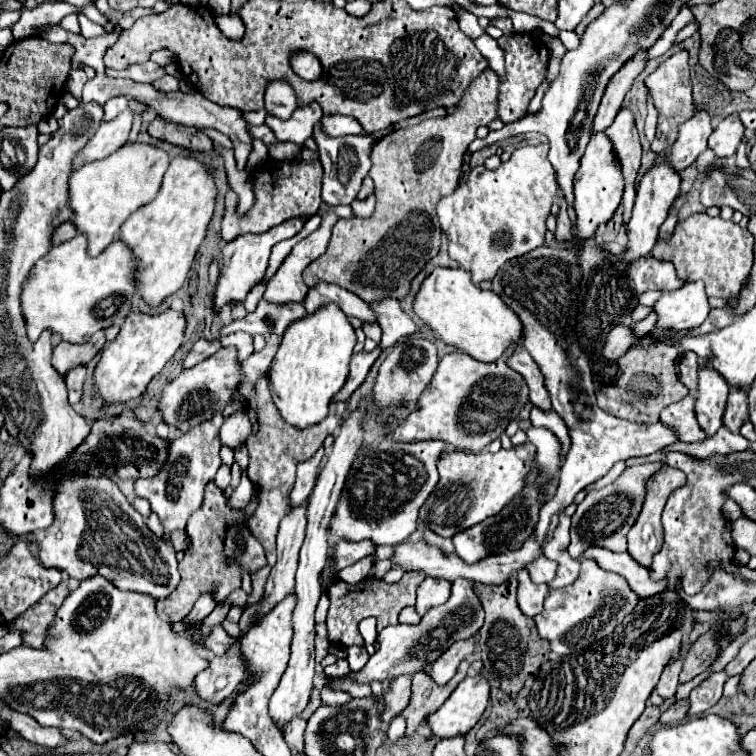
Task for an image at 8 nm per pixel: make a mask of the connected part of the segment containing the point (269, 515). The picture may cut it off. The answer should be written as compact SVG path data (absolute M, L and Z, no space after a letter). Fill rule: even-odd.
M260 378L254 386L256 394L246 400L248 404L248 416L252 422L252 434L248 436L248 454L250 454L250 464L248 464L248 478L252 484L258 488L258 506L248 518L248 528L252 530L254 538L264 546L268 564L274 566L276 562L276 532L278 524L284 518L284 514L290 510L290 490L294 484L294 474L296 474L296 464L308 460L330 436L346 410L346 402L332 402L330 404L330 414L324 422L310 426L306 430L298 430L288 426L282 418L280 412L276 410L272 396L270 396L270 384L266 378Z

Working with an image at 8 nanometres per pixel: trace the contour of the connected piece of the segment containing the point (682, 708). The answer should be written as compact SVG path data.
M688 698L686 700L676 700L662 716L660 716L660 722L662 724L672 724L672 722L682 722L688 714L688 708L690 708L690 702Z

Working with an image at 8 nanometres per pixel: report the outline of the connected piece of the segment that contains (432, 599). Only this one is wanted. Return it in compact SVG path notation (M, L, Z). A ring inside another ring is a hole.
M426 578L418 586L418 600L416 600L416 612L422 616L428 608L444 604L450 596L450 582L442 578Z

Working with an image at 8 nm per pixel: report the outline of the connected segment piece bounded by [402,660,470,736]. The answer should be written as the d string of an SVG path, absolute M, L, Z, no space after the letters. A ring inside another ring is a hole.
M468 660L460 662L454 678L450 682L446 682L444 686L438 686L436 682L432 682L432 678L428 674L424 674L424 672L414 674L412 698L410 698L410 704L402 712L402 716L408 722L408 730L406 730L408 736L412 732L416 732L416 728L426 720L428 714L436 712L444 704L444 700L448 700L448 696L454 692L454 688L458 686L458 682L466 678L468 666L470 666Z

